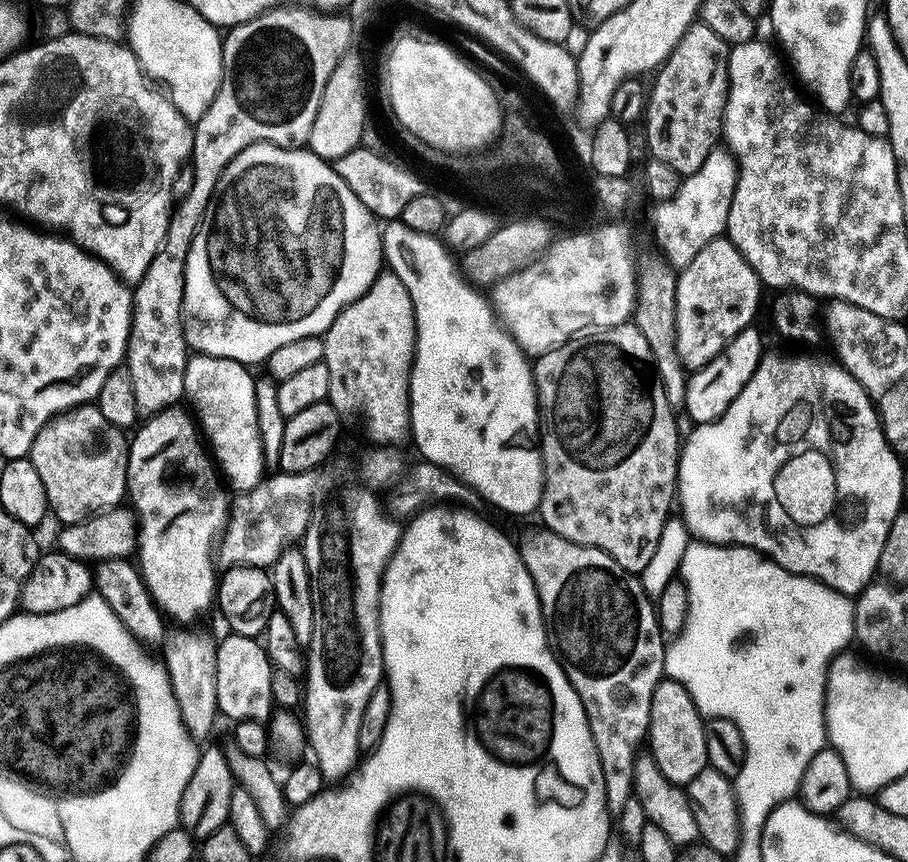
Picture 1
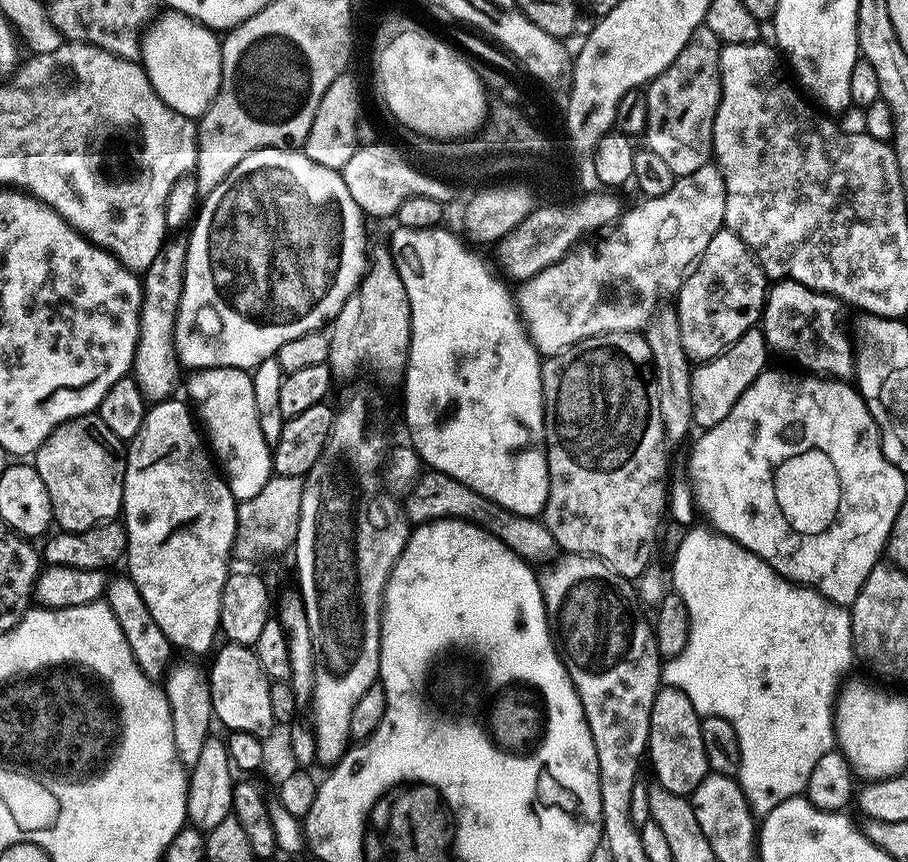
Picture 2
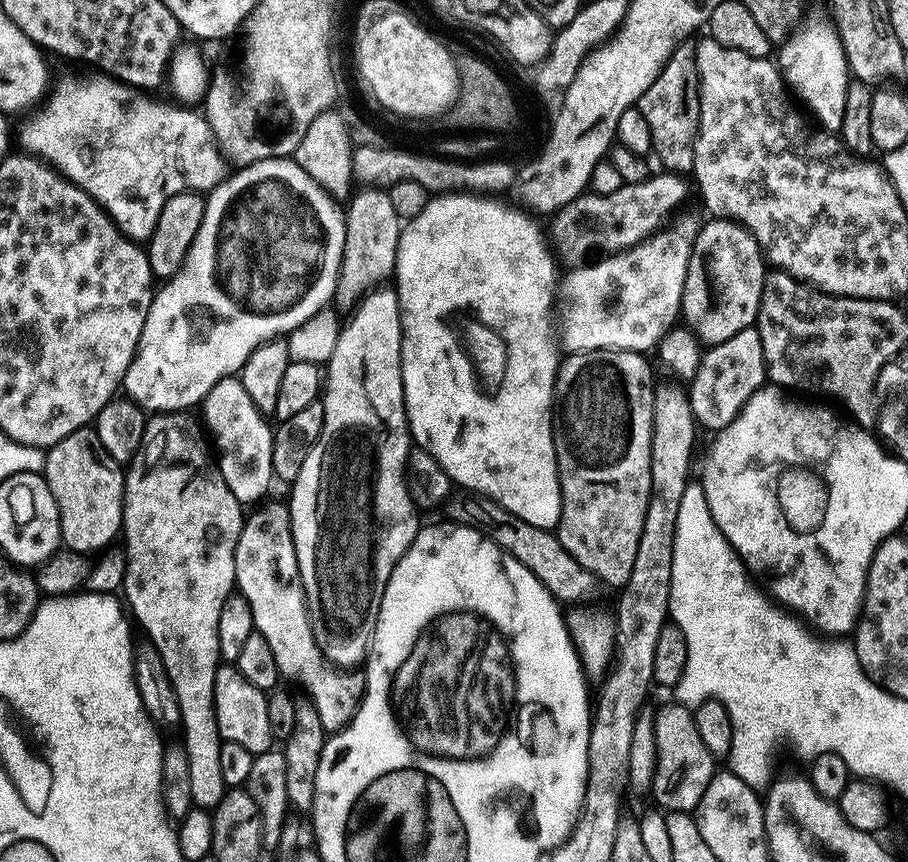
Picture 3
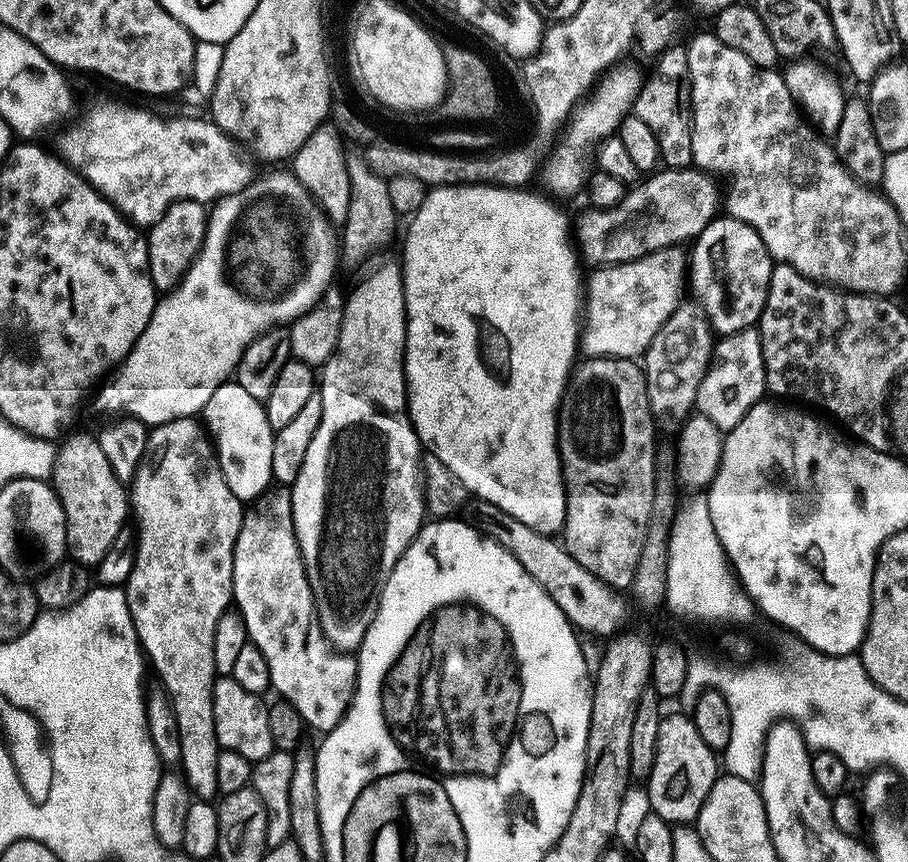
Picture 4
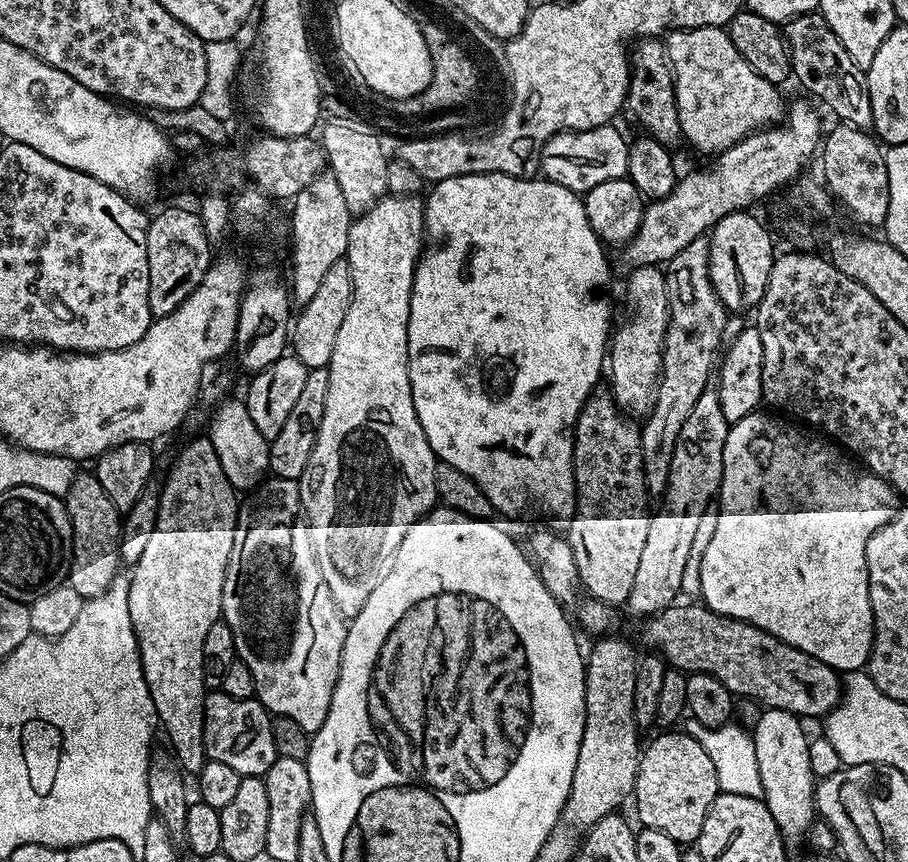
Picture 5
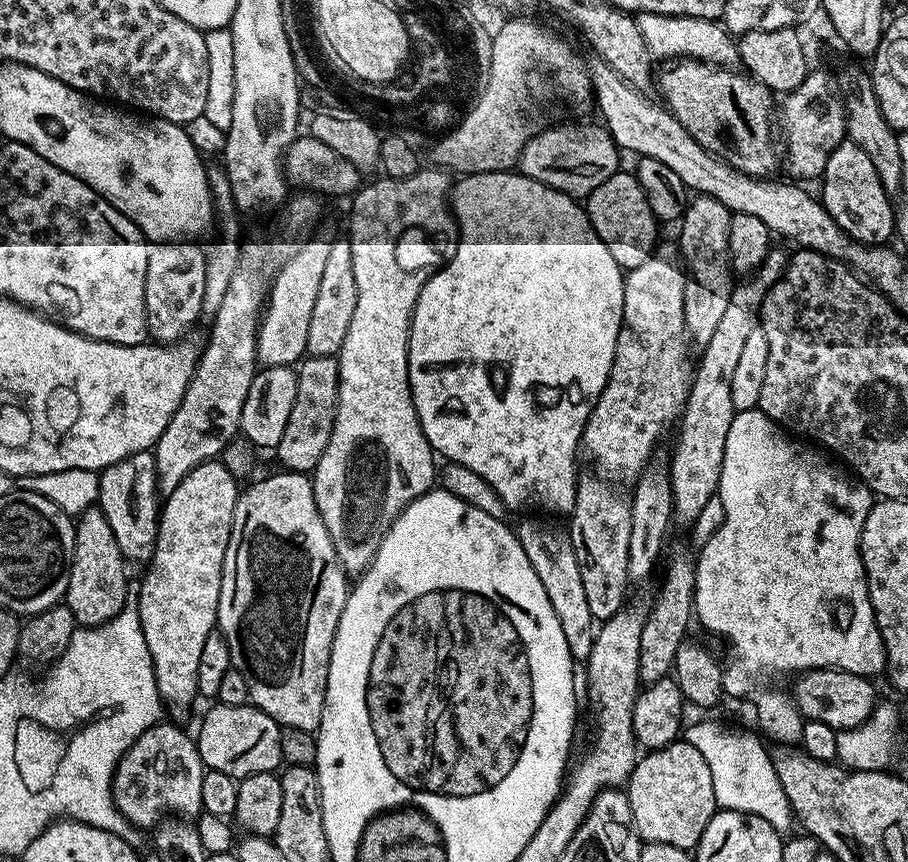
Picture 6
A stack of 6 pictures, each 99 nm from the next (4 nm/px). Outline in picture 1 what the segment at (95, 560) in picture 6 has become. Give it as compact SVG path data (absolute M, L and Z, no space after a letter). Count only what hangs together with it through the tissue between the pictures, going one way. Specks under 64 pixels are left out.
M91 403L70 408L52 417L32 443L30 459L42 478L48 507L61 525L78 524L125 499L128 487L128 445L125 429L119 428Z

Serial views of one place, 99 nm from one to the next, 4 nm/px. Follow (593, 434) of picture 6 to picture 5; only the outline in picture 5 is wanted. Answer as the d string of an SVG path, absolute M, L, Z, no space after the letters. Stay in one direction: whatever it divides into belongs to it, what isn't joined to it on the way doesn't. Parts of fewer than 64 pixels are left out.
M649 266L646 268L634 268L627 273L628 276L628 304L632 309L628 312L628 321L621 326L617 327L610 336L610 355L606 360L606 380L612 383L610 395L616 401L620 411L627 414L632 418L643 418L648 415L648 412L654 406L656 401L656 387L660 384L660 367L662 366L662 354L664 353L664 339L666 338L666 330L668 329L668 291L666 290L666 282L664 281L664 272L659 267Z

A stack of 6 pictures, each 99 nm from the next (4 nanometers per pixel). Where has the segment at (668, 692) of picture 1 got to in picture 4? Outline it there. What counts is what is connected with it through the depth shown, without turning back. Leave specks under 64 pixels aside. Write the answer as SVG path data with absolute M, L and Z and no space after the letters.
M665 715L658 726L654 766L646 777L646 784L648 804L652 807L649 809L673 826L688 826L702 810L702 802L706 802L706 794L710 794L710 786L714 786L718 775L718 756L714 749L702 742L691 715L680 715L684 716Z

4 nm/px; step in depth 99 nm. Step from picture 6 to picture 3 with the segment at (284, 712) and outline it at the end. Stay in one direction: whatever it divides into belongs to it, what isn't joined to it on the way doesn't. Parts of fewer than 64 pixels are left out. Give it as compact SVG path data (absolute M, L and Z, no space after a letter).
M285 503L268 504L245 519L236 543L235 587L250 602L256 622L255 631L270 642L281 673L285 677L299 676L308 686L319 727L325 728L328 734L346 728L356 715L366 688L361 677L359 680L356 676L335 676L316 645L292 541L292 513Z

